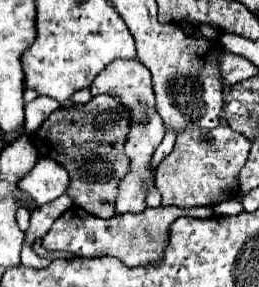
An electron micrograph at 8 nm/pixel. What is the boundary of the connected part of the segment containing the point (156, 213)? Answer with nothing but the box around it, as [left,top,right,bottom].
[42,206,214,266]

